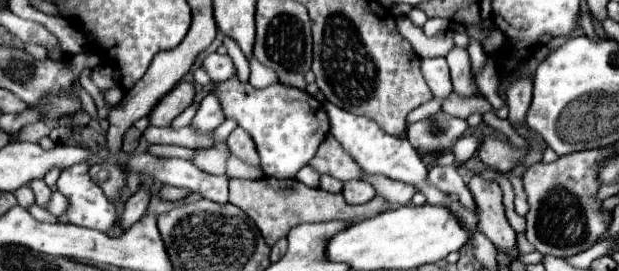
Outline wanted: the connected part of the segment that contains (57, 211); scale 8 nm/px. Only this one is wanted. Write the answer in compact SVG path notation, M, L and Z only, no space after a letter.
M53 191L51 199L49 199L49 203L47 203L47 211L49 211L51 215L59 217L59 215L63 215L65 209L67 209L67 199L65 199L59 191Z

